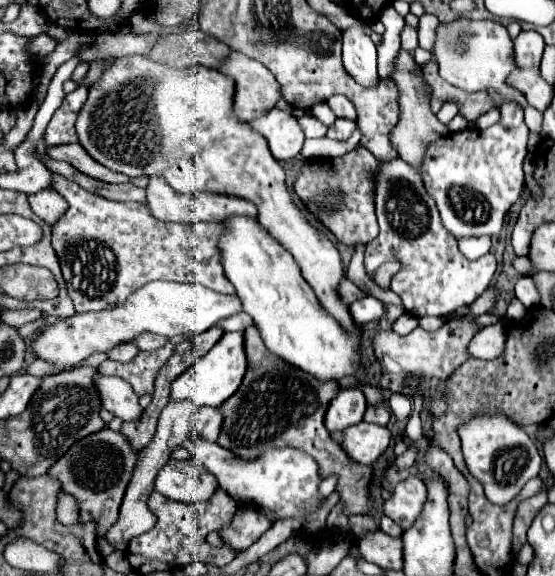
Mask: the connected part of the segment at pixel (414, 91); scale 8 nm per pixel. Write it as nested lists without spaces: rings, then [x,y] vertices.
[[[400,50],[398,62],[396,62],[396,72],[392,76],[392,80],[396,82],[398,90],[400,90],[400,122],[396,124],[396,128],[392,130],[392,144],[398,150],[400,158],[408,164],[412,164],[414,168],[420,168],[420,162],[424,158],[424,150],[430,142],[438,140],[440,136],[448,134],[446,124],[442,124],[436,114],[430,110],[430,100],[424,96],[424,90],[420,86],[420,80],[416,80],[416,76],[412,74],[416,68],[416,62],[412,58],[410,52]]]

